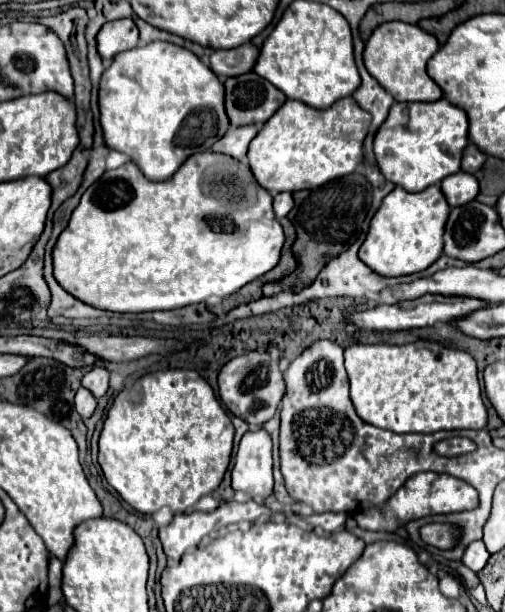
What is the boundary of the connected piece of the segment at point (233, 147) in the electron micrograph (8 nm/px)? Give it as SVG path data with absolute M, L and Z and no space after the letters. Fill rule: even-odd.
M237 126L237 128L231 128L213 146L213 152L221 152L221 154L227 154L231 158L237 158L239 162L245 162L249 144L257 136L257 132L259 132L259 126Z

